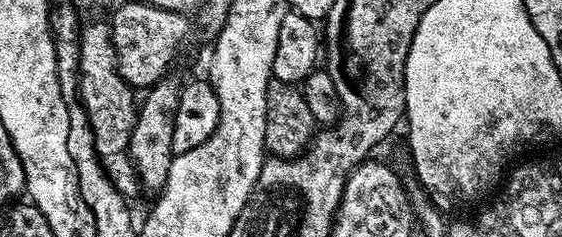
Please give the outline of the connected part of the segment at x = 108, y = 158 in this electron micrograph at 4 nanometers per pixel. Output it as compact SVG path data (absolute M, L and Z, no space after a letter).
M83 22L78 44L80 45L78 98L82 101L82 107L86 110L86 116L94 134L98 161L121 195L133 197L140 191L138 174L134 168L134 162L130 160L129 152L130 134L138 116L135 88L131 87L126 78L118 72L118 58L110 36L109 22Z

